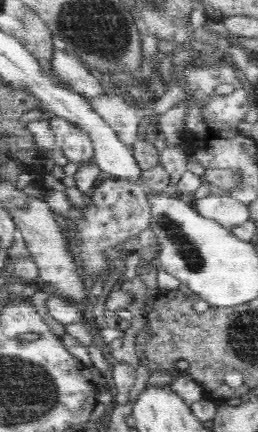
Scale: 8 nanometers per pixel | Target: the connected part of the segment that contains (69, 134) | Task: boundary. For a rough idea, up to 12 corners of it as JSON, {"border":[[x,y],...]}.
{"border":[[62,117],[50,118],[56,145],[68,161],[90,162],[93,142]]}

